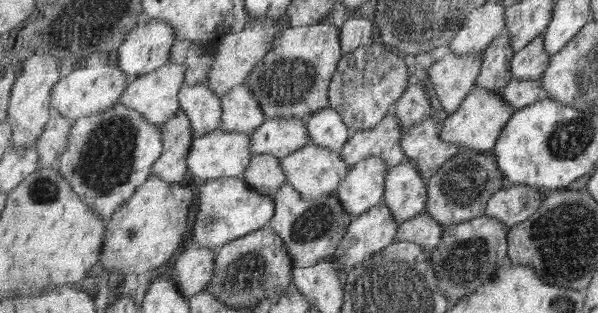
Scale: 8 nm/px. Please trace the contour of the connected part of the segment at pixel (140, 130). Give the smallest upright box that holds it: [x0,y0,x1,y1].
[57,104,164,220]

